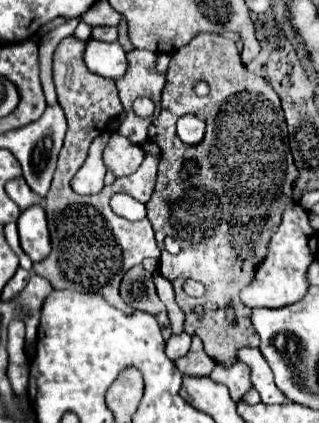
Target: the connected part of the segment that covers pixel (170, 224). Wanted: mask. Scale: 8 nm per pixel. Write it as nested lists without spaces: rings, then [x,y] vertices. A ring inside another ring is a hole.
[[[205,33],[205,35],[195,37],[189,45],[181,47],[177,53],[173,53],[169,71],[167,71],[167,85],[161,95],[161,105],[163,105],[161,115],[149,127],[149,139],[159,143],[159,147],[161,147],[161,161],[159,161],[157,185],[155,185],[155,191],[159,191],[161,197],[159,197],[159,201],[149,199],[145,203],[147,219],[153,223],[157,245],[161,249],[159,273],[165,279],[169,279],[175,287],[177,305],[185,313],[185,333],[197,335],[203,341],[207,355],[217,365],[235,365],[239,361],[237,359],[239,349],[259,347],[259,337],[251,323],[251,309],[241,303],[239,291],[245,285],[253,283],[253,273],[267,253],[267,245],[281,223],[281,215],[283,215],[285,207],[293,201],[293,183],[297,179],[297,167],[293,163],[293,155],[289,149],[287,123],[283,117],[281,101],[279,101],[279,95],[273,91],[273,87],[265,79],[261,79],[245,69],[245,65],[241,63],[239,51],[231,39],[227,39],[223,35],[207,35]],[[199,79],[205,79],[211,87],[207,97],[197,97],[193,93],[193,85]],[[185,113],[201,115],[203,121],[207,123],[205,137],[197,145],[183,143],[175,133],[175,123]],[[189,159],[197,161],[199,175],[183,179],[181,167]],[[167,235],[173,237],[175,241],[179,241],[179,245],[181,245],[179,255],[171,255],[165,251],[163,239]],[[185,279],[201,281],[207,289],[205,297],[195,299],[195,297],[185,295],[185,291],[183,291]],[[227,303],[231,303],[235,307],[235,313],[237,313],[235,325],[229,325],[225,319]],[[195,305],[203,305],[205,313],[201,317],[193,313]]]

